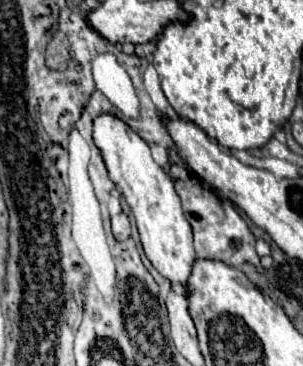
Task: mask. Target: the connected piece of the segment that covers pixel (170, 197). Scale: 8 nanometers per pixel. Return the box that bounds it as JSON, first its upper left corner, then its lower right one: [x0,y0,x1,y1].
[94,114,196,288]

